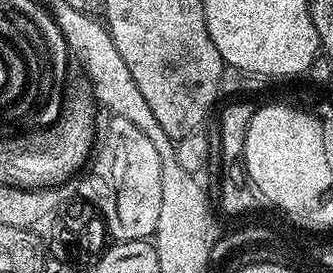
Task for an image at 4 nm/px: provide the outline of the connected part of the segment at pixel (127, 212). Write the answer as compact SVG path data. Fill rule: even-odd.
M112 117L108 123L108 132L104 135L104 144L99 144L94 158L91 160L92 176L88 179L90 202L108 226L113 240L146 239L151 240L158 225L158 212L162 209L162 161L158 161L158 149L154 149L154 141L142 133L142 129L130 125L130 121Z

